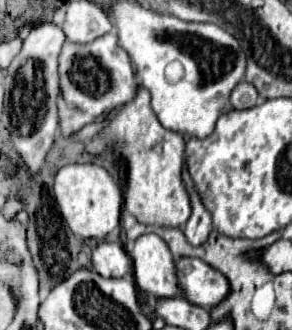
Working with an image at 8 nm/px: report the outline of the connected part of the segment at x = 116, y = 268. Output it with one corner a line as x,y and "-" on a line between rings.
101,242
93,250
93,268
103,278
123,278
133,270
121,242

